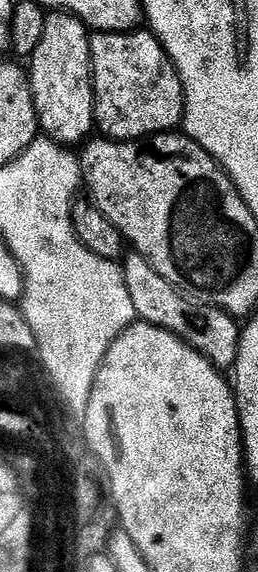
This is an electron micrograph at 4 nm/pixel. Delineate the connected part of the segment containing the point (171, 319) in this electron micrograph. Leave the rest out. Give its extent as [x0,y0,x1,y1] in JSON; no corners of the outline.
[121,256,240,369]

